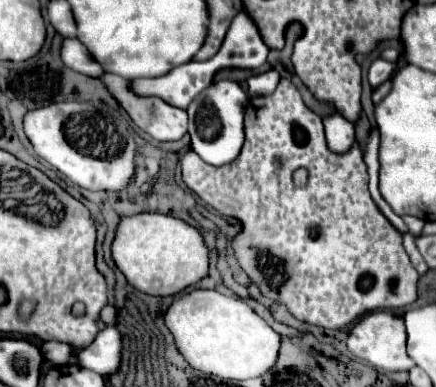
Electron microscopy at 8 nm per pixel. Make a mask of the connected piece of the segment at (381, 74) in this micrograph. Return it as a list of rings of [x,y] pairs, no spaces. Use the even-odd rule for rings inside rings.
[[[381,58],[374,60],[372,65],[370,65],[370,71],[368,71],[370,85],[372,87],[378,87],[380,83],[384,83],[390,77],[392,71],[394,71],[394,63],[390,63],[390,61]]]

